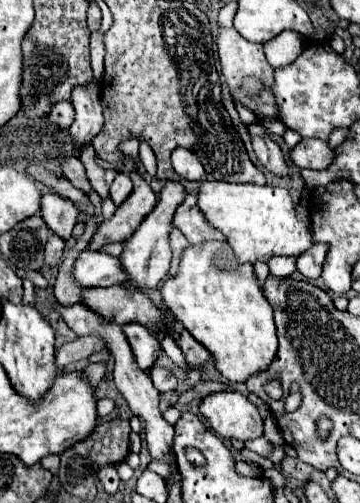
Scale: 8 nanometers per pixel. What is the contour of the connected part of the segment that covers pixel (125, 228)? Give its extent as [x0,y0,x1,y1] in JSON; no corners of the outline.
[89,171,155,249]

